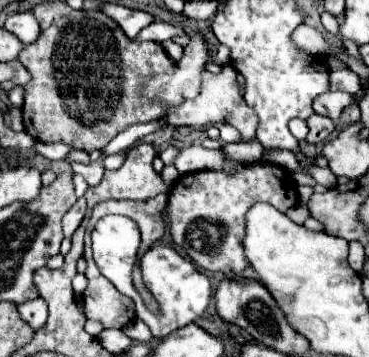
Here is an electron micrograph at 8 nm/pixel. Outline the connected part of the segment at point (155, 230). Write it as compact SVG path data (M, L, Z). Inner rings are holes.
M158 195L148 201L102 201L92 209L90 223L94 225L100 217L108 213L130 217L132 221L136 221L142 235L142 243L138 249L138 257L142 257L164 235L166 223L162 219L162 213L166 209L166 201L168 195Z

